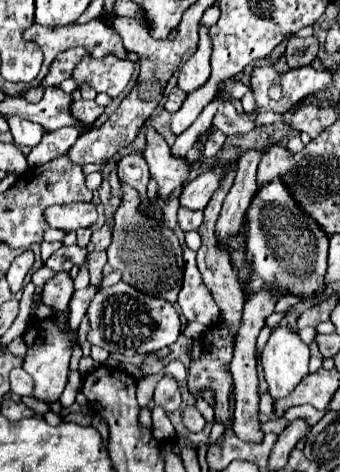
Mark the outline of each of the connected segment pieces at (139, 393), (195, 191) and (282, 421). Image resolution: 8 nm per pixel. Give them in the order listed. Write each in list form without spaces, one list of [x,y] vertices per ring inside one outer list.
[[[164,371],[147,375],[136,384],[136,398],[141,408],[148,405],[153,397],[153,392],[158,381],[165,375]]]
[[[203,172],[199,174],[195,180],[191,180],[181,196],[179,196],[179,206],[187,208],[187,210],[203,210],[207,206],[207,200],[211,198],[211,194],[215,192],[219,184],[219,176],[215,176],[215,172]]]
[[[284,417],[279,418],[276,421],[268,421],[266,423],[261,424],[261,430],[264,433],[274,432],[279,435],[289,424],[289,421]]]

